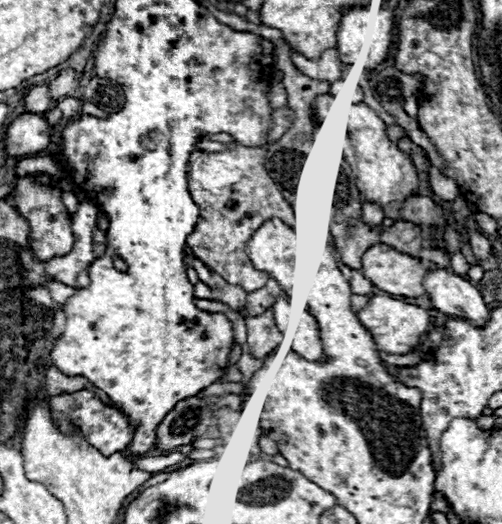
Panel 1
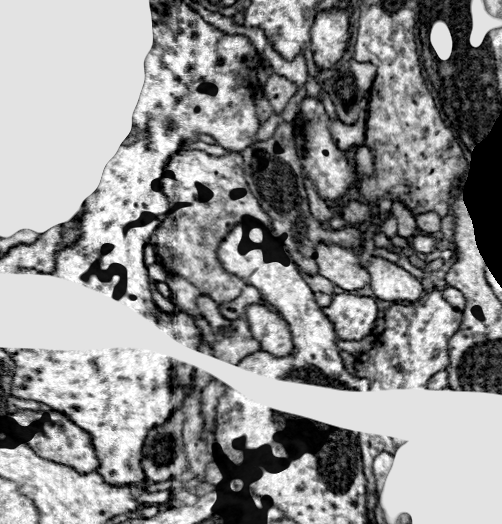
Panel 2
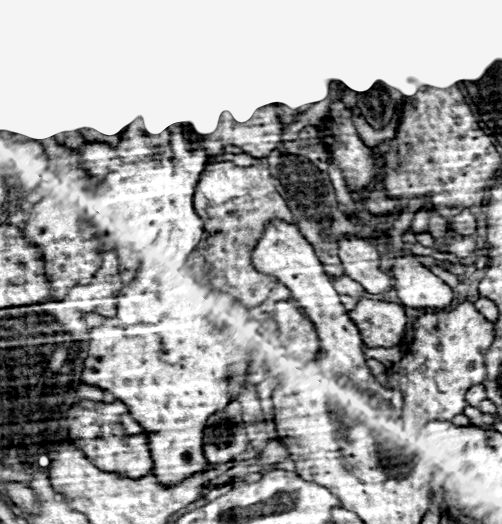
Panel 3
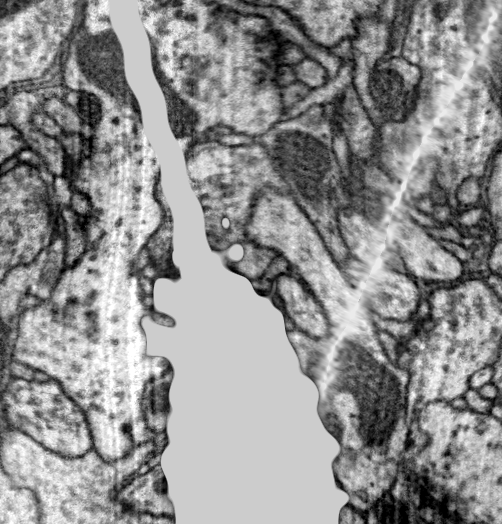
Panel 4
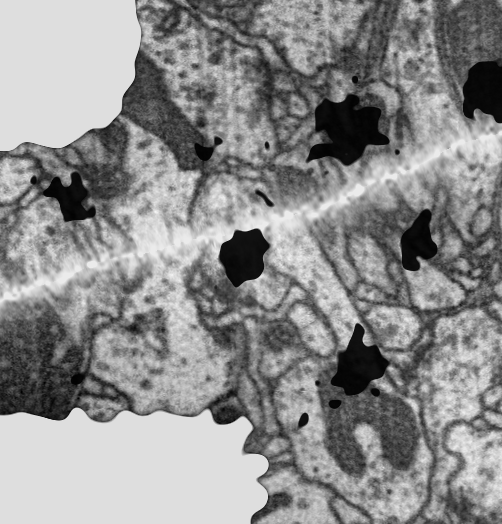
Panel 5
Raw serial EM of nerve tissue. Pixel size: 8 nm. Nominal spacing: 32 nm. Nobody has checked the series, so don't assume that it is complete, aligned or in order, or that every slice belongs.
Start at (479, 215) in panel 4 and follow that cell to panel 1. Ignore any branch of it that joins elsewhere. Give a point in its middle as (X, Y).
(483, 250)

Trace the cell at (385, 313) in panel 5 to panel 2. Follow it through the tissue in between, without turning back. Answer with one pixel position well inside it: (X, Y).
(355, 317)

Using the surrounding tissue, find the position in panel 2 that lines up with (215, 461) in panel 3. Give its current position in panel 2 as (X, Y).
(154, 477)

